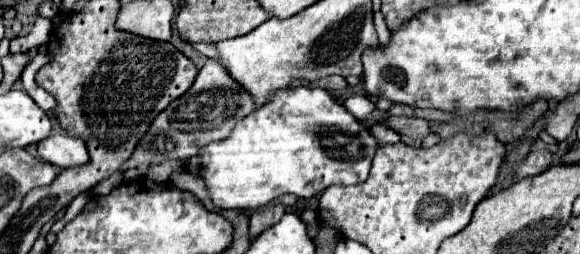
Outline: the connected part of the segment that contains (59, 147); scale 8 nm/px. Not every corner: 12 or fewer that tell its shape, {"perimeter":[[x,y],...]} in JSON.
{"perimeter":[[68,134],[38,142],[42,160],[58,168],[90,162],[86,144]]}

